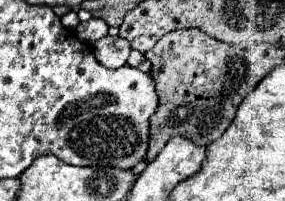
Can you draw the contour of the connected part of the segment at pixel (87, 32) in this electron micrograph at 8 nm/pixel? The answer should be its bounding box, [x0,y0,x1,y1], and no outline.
[76,18,108,44]

